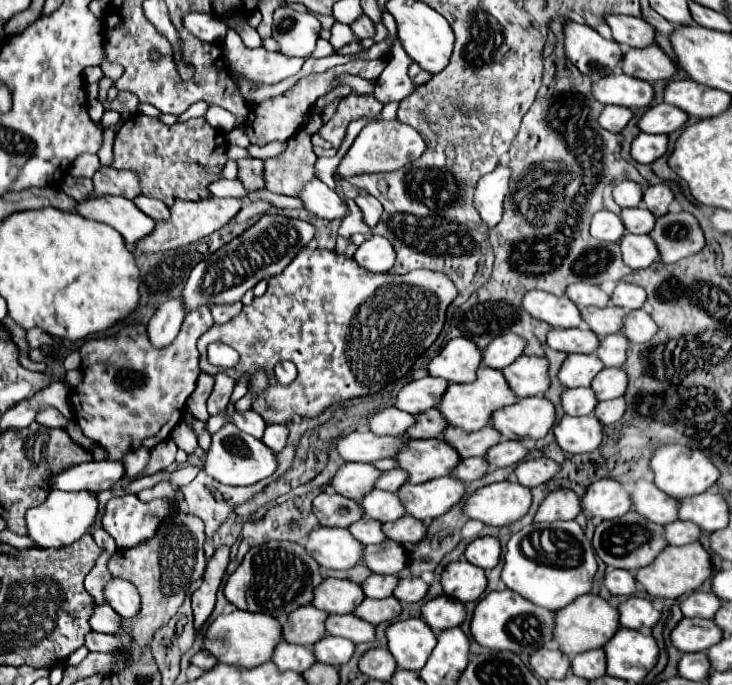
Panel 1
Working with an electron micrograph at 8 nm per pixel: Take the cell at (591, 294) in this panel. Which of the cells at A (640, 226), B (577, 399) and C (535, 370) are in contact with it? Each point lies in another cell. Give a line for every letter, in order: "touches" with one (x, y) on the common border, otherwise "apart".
A: apart
B: apart
C: apart

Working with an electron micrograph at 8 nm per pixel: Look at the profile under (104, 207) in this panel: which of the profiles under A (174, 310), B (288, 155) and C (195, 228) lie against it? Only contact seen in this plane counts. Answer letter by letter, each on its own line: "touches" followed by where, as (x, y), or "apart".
A: apart
B: apart
C: touches (147, 234)

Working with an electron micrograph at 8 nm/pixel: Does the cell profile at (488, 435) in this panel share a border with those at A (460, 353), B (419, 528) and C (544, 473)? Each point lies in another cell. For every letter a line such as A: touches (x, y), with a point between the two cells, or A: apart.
A: apart
B: apart
C: apart

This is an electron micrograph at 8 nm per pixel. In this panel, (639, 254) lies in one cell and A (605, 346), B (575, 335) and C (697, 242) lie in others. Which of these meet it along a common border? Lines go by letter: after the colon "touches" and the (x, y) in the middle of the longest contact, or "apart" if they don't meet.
A: apart
B: apart
C: touches (654, 243)

